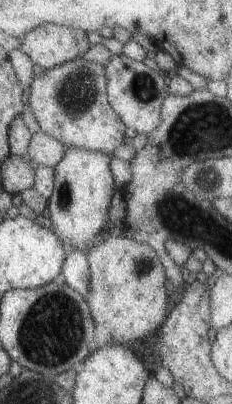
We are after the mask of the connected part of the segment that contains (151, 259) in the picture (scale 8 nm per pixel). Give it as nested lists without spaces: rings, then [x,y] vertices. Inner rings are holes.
[[[114,233],[107,240],[96,243],[86,252],[89,264],[89,290],[84,300],[89,306],[89,311],[93,322],[104,323],[111,332],[110,342],[122,343],[140,340],[158,330],[163,324],[168,309],[171,308],[171,302],[166,301],[166,275],[158,255],[147,245],[130,239],[127,234]]]

